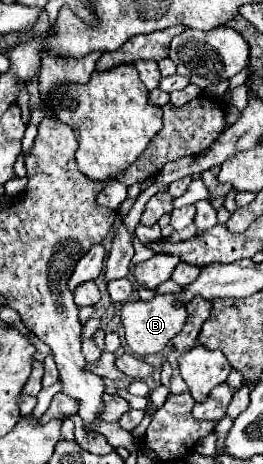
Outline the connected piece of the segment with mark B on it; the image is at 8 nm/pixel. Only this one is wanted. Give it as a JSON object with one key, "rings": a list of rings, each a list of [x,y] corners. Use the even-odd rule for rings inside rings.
{"rings":[[[157,294],[151,300],[129,300],[121,304],[121,324],[125,330],[125,342],[133,356],[149,356],[161,352],[181,330],[187,320],[187,310],[177,302],[175,294]]]}

